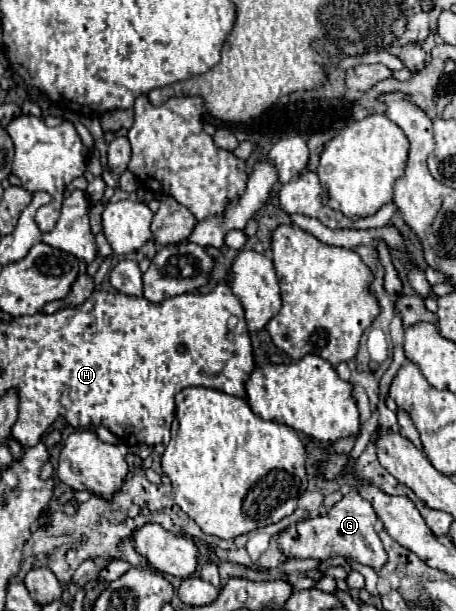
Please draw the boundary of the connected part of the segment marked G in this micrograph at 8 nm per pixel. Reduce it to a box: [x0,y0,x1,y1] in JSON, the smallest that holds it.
[276,490,388,570]

